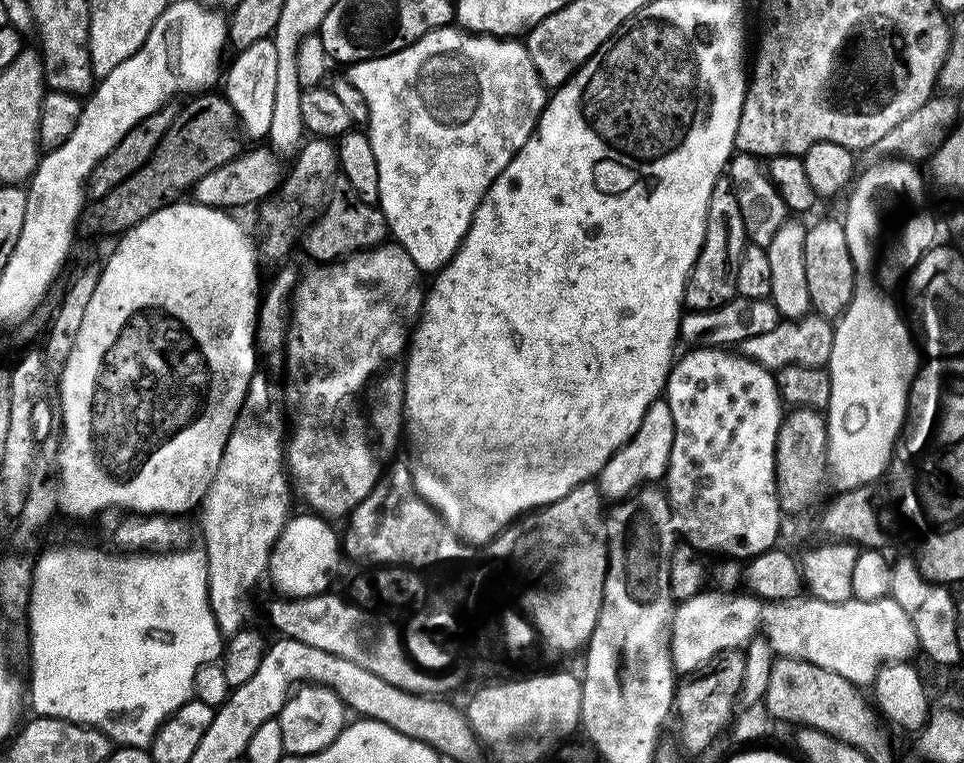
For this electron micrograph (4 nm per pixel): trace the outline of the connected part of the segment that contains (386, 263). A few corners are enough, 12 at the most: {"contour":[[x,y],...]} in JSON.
{"contour":[[385,242],[290,304],[286,471],[351,516],[404,422],[422,273]]}

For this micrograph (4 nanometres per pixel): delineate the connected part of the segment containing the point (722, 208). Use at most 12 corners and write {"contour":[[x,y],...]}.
{"contour":[[716,181],[706,234],[684,287],[693,313],[737,295],[747,238],[738,198]]}

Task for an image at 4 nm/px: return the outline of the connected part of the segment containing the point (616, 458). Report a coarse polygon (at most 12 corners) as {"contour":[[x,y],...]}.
{"contour":[[667,400],[600,472],[605,501],[663,481],[673,442]]}

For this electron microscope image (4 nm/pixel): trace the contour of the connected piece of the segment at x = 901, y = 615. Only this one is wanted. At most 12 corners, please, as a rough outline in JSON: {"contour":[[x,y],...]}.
{"contour":[[877,600],[773,603],[777,657],[851,684],[911,661],[913,613]]}

